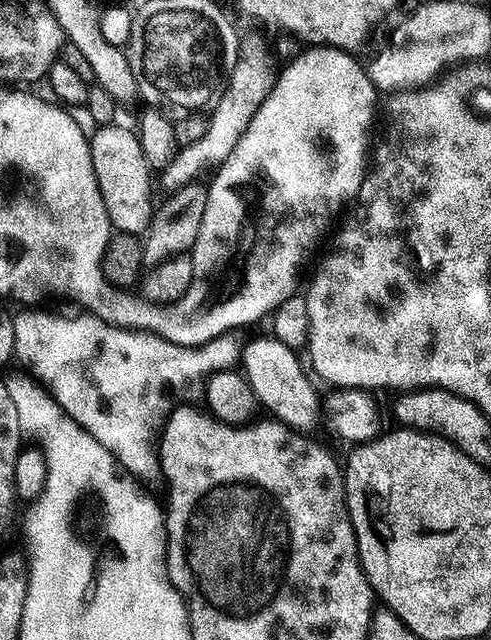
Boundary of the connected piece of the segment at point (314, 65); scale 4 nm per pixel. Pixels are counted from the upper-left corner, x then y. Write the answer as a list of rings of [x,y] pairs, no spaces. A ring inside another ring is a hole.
[[[311,46],[303,51],[307,52],[301,53],[296,60],[289,61],[284,68],[282,65],[269,98],[265,98],[265,102],[261,102],[261,110],[253,114],[253,122],[249,122],[245,134],[241,134],[241,142],[233,146],[233,154],[229,154],[229,158],[225,158],[225,162],[210,177],[212,180],[209,180],[208,201],[204,217],[201,218],[200,233],[197,234],[199,244],[211,242],[215,236],[227,236],[231,232],[231,220],[235,219],[231,242],[225,254],[218,260],[210,261],[207,268],[217,268],[217,261],[219,268],[233,264],[245,264],[253,268],[247,270],[247,280],[241,288],[243,298],[239,300],[245,300],[245,294],[253,292],[255,302],[253,306],[245,306],[247,302],[231,302],[211,310],[209,316],[195,314],[197,302],[204,301],[207,292],[205,294],[198,286],[192,287],[182,299],[166,305],[165,335],[169,342],[199,348],[221,334],[235,332],[246,324],[257,323],[262,316],[270,317],[275,308],[281,306],[281,302],[296,295],[295,283],[299,280],[299,267],[302,266],[303,259],[318,246],[331,219],[339,211],[342,213],[345,205],[354,201],[361,190],[361,182],[369,167],[367,131],[375,116],[375,83],[372,82],[368,69],[364,65],[362,68],[352,53],[326,46]]]

